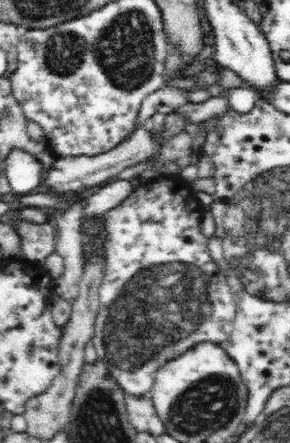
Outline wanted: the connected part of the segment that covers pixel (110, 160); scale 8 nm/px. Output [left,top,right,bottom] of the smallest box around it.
[44,111,186,195]

